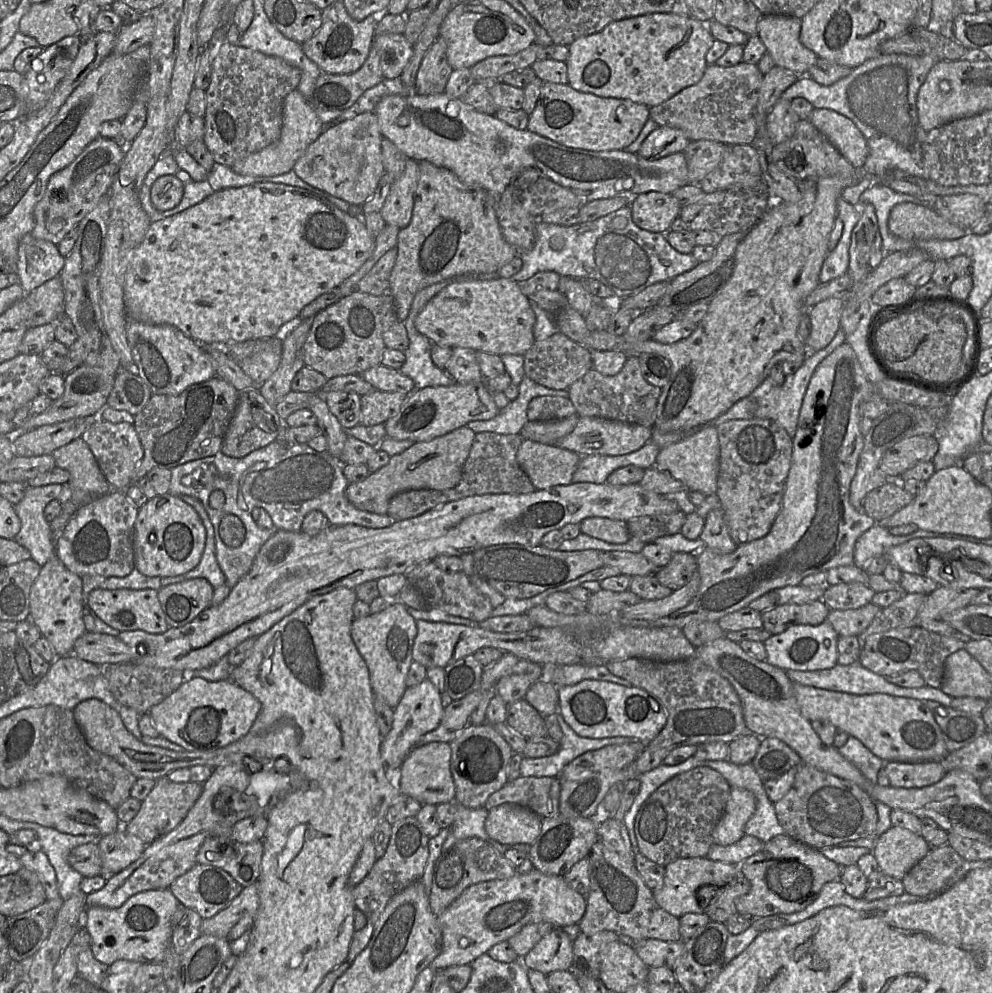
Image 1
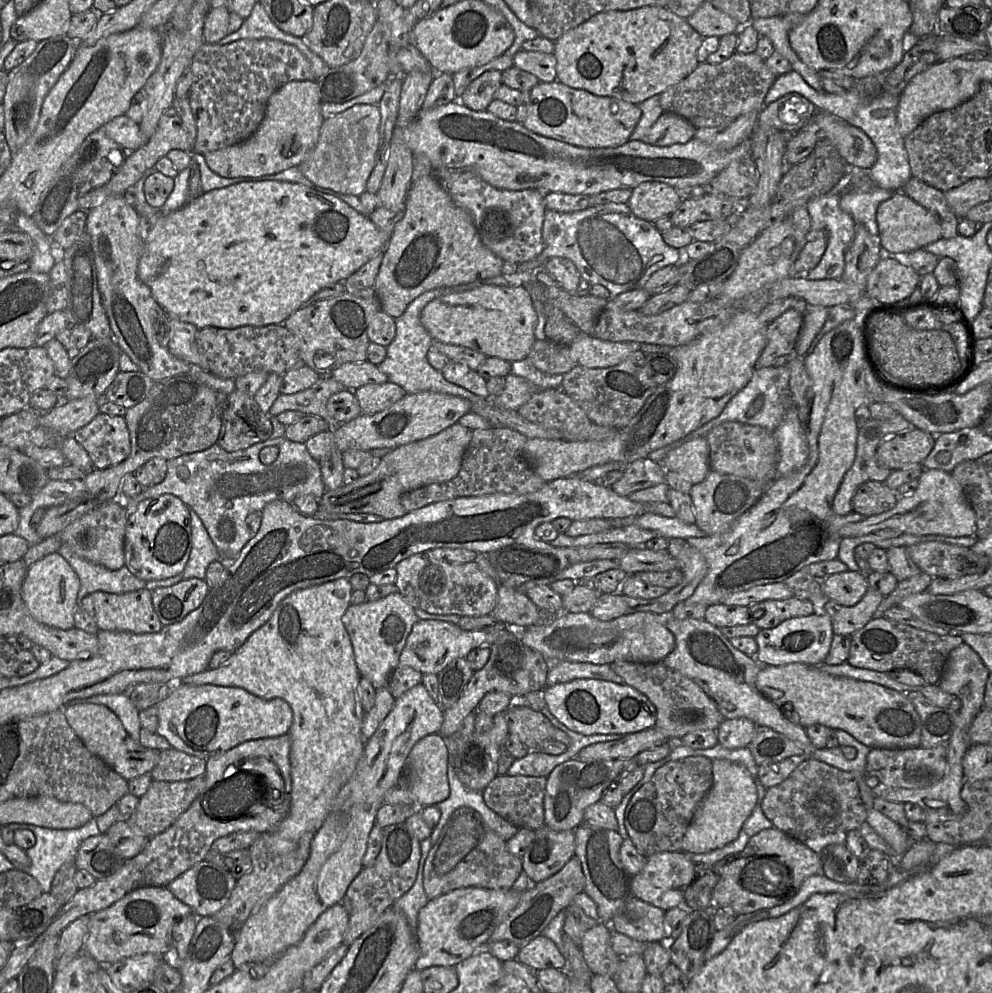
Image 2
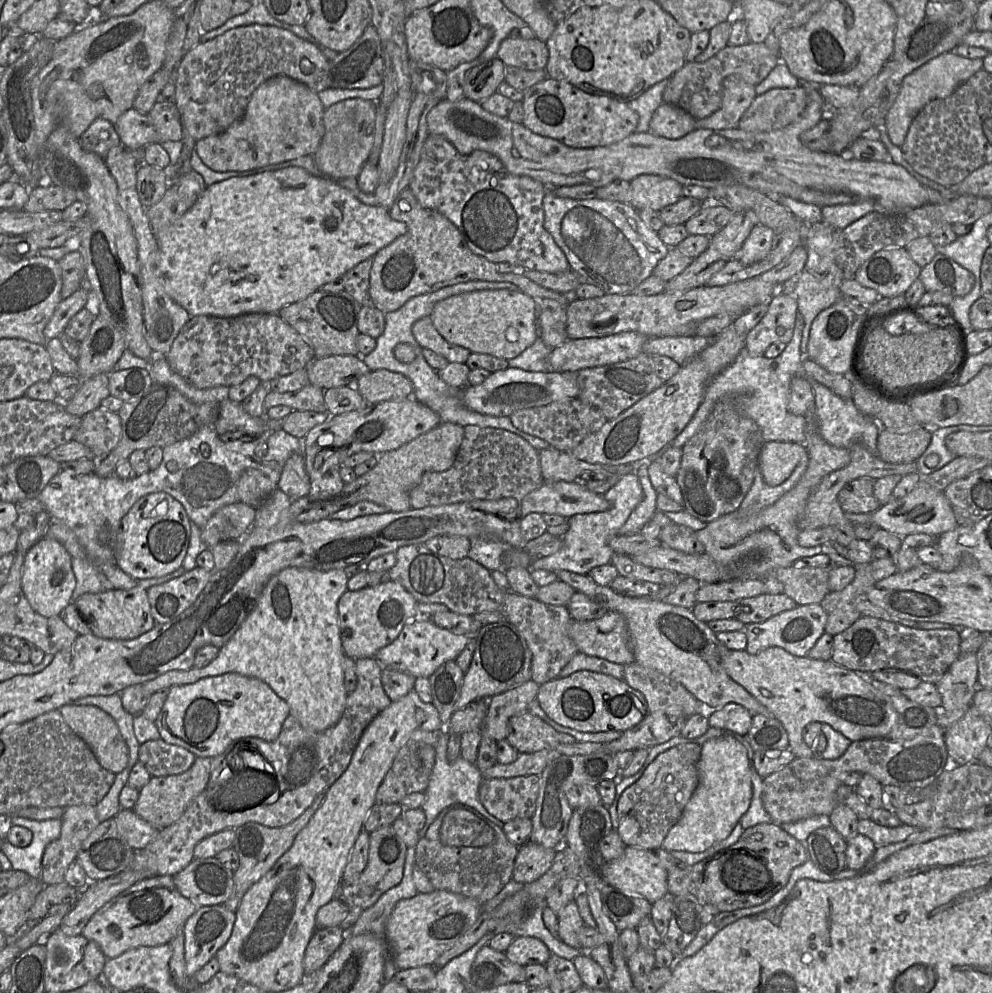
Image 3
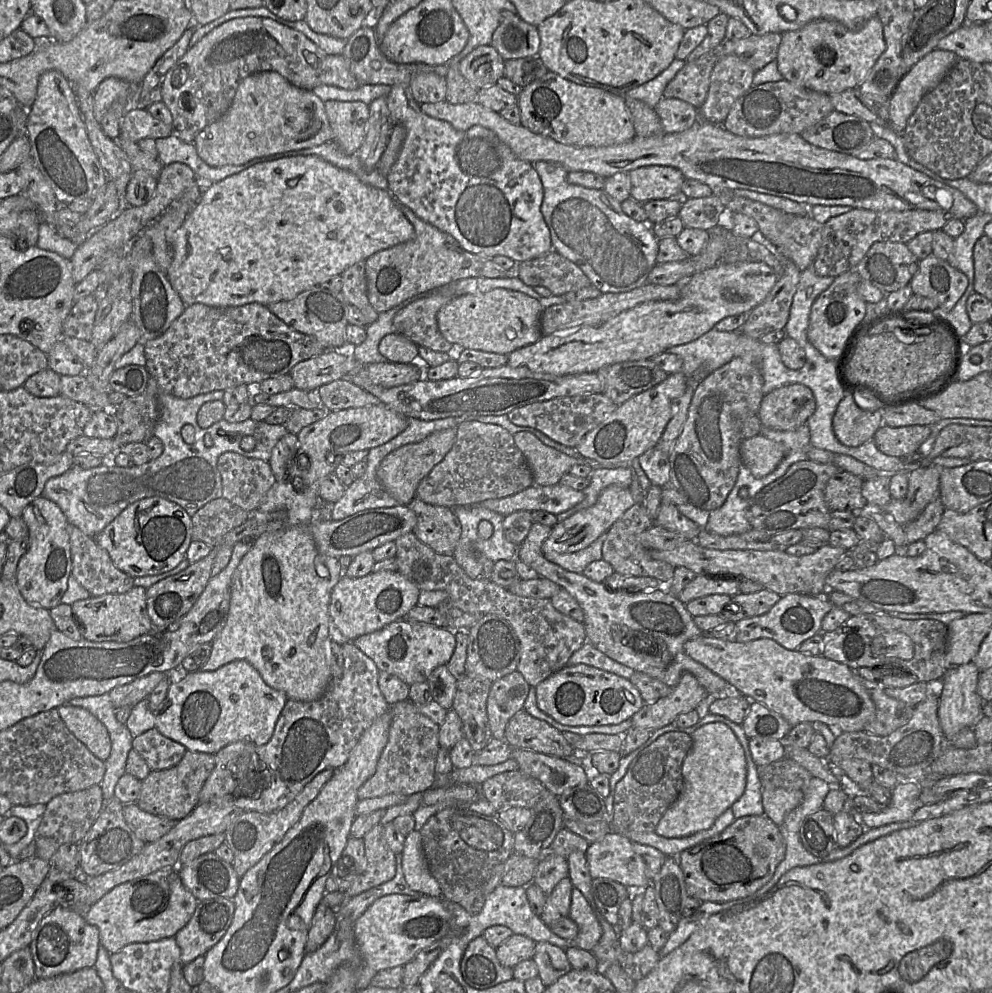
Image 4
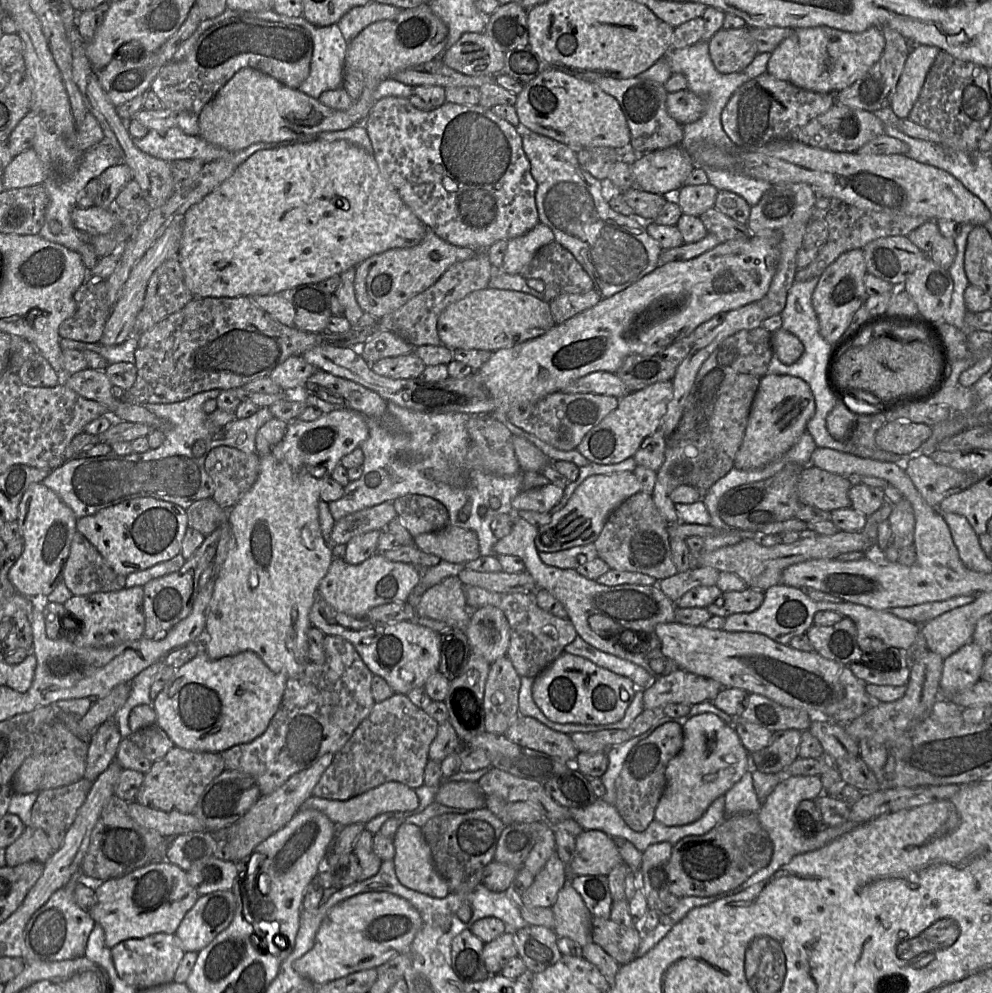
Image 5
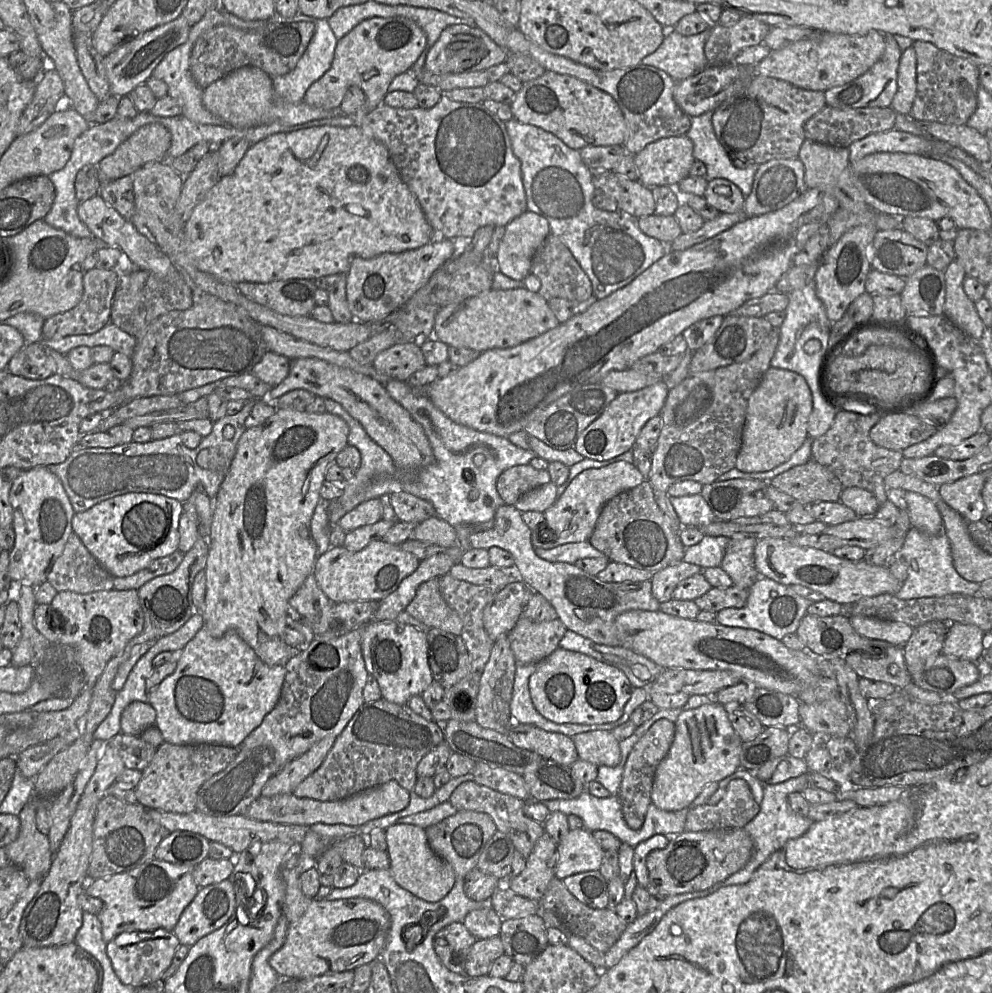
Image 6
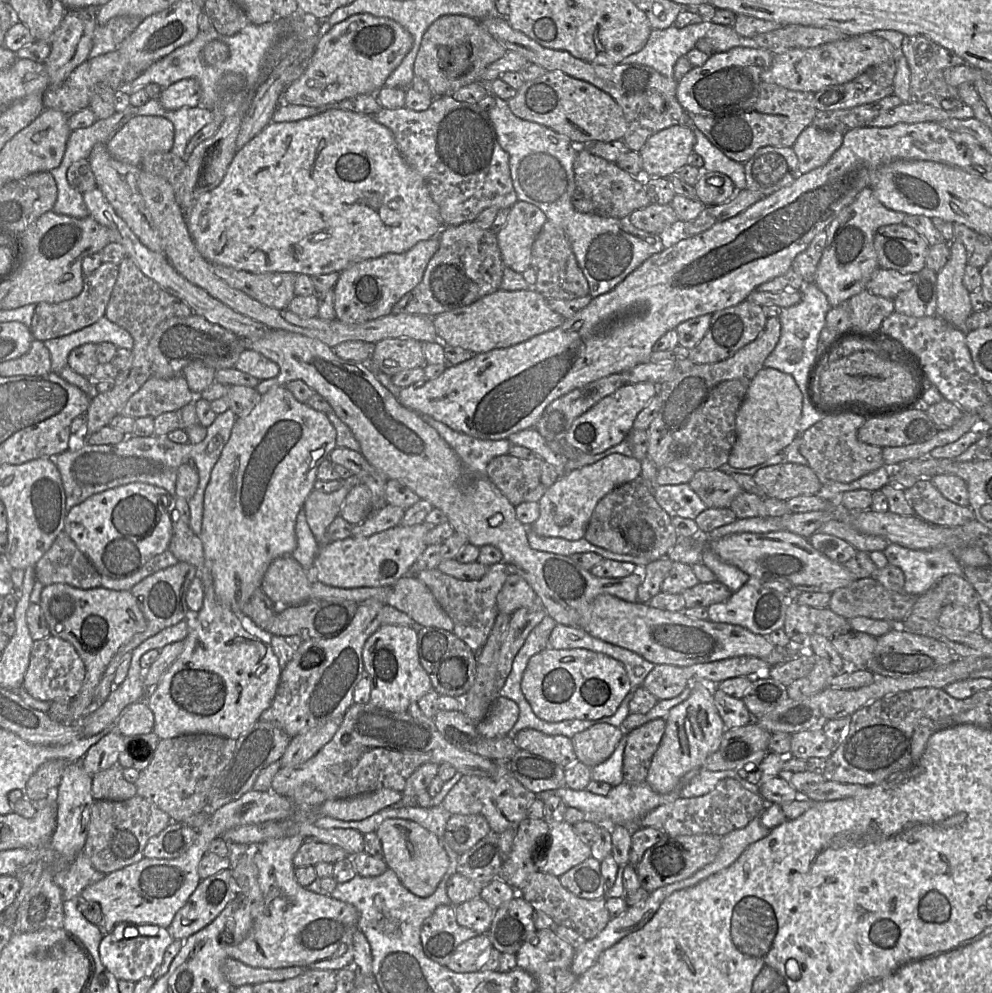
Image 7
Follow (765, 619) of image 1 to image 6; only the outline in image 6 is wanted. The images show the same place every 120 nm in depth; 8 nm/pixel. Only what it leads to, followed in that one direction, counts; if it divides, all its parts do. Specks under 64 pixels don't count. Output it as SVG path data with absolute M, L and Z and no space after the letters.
M730 586L727 588L712 587L704 595L696 598L694 602L701 610L717 613L725 608L742 608L749 595L747 588Z

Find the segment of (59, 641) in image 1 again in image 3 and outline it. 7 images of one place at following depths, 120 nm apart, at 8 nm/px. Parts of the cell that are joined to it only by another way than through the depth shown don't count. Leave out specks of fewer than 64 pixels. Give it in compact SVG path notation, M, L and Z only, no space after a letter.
M42 538L25 554L21 584L23 593L34 611L44 617L59 616L72 602L71 597L76 586L72 557L56 540Z

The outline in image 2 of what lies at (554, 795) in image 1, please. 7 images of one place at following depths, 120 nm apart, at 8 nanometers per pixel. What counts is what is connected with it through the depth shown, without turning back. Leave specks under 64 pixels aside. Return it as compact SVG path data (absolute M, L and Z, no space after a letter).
M498 775L483 790L482 797L492 811L517 828L537 830L544 825L543 800L547 778Z

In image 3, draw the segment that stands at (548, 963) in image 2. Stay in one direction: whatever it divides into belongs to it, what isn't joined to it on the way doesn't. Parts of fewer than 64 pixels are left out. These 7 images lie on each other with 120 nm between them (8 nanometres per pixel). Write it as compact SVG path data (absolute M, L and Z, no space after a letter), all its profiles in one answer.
M517 936L507 950L506 957L513 963L527 966L532 964L544 965L552 952L540 939L531 936Z

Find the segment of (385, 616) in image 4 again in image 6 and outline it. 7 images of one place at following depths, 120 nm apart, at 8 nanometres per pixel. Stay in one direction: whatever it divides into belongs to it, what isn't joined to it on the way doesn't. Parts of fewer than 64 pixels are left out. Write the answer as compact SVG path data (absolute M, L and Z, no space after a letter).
M377 540L358 552L349 551L345 546L330 547L317 557L313 575L319 588L333 603L380 601L394 592L402 580L418 568L420 562L400 545Z

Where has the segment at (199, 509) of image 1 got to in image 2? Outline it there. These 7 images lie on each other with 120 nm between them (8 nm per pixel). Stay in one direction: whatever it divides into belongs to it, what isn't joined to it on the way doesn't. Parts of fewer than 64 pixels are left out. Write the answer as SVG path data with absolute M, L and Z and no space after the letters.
M189 508L192 531L192 548L184 570L178 574L181 580L204 579L208 566L220 559L220 553L209 537L209 534L199 516Z

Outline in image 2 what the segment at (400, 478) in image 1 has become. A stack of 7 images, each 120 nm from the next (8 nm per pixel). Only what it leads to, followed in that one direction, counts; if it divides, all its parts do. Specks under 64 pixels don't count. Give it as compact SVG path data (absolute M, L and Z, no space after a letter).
M455 423L436 435L392 449L367 476L359 477L335 490L326 491L318 500L317 512L370 513L384 519L404 516L407 511L400 502L402 494L432 483L446 482L457 476L464 453L472 439L472 431Z

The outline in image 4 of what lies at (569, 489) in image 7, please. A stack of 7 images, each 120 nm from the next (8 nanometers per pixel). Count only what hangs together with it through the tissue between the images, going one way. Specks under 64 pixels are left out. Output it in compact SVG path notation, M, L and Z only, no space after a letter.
M610 485L602 490L596 503L582 511L578 511L561 522L557 522L551 529L548 538L542 544L542 552L573 553L588 547L599 536L606 533L612 525L635 504L629 488Z

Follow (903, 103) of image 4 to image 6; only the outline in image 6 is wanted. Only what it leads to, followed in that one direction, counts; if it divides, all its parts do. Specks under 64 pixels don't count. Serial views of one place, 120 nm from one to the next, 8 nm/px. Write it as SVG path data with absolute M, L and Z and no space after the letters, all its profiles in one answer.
M913 47L902 52L897 73L897 91L891 107L897 113L910 115L916 97L916 53Z

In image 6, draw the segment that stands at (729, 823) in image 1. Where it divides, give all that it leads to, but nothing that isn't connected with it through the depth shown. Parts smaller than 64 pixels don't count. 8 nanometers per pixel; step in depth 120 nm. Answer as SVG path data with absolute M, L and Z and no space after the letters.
M714 701L698 708L684 710L675 724L675 736L668 754L656 768L651 791L652 803L664 811L689 809L704 787L720 782L740 768L742 740L733 729L727 713L720 703Z

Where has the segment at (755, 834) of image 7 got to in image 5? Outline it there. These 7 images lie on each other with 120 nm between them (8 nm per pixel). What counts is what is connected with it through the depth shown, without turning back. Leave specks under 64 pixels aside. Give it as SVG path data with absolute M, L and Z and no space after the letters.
M790 776L778 783L774 790L762 802L756 814L757 819L767 831L773 843L771 861L765 868L751 875L744 883L737 887L736 892L769 878L783 865L789 863L794 856L822 848L842 834L851 831L857 825L857 823L848 821L840 826L829 828L813 839L807 839L801 836L796 829L795 823L795 811L797 806L803 800L814 801L822 794L824 794L824 788L819 776Z

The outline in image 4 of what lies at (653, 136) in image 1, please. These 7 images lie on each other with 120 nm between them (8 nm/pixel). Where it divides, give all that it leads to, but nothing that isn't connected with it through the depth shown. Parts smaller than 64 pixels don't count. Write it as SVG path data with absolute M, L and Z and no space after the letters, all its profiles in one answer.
M663 97L655 111L665 134L687 131L698 122L699 110L676 98Z

